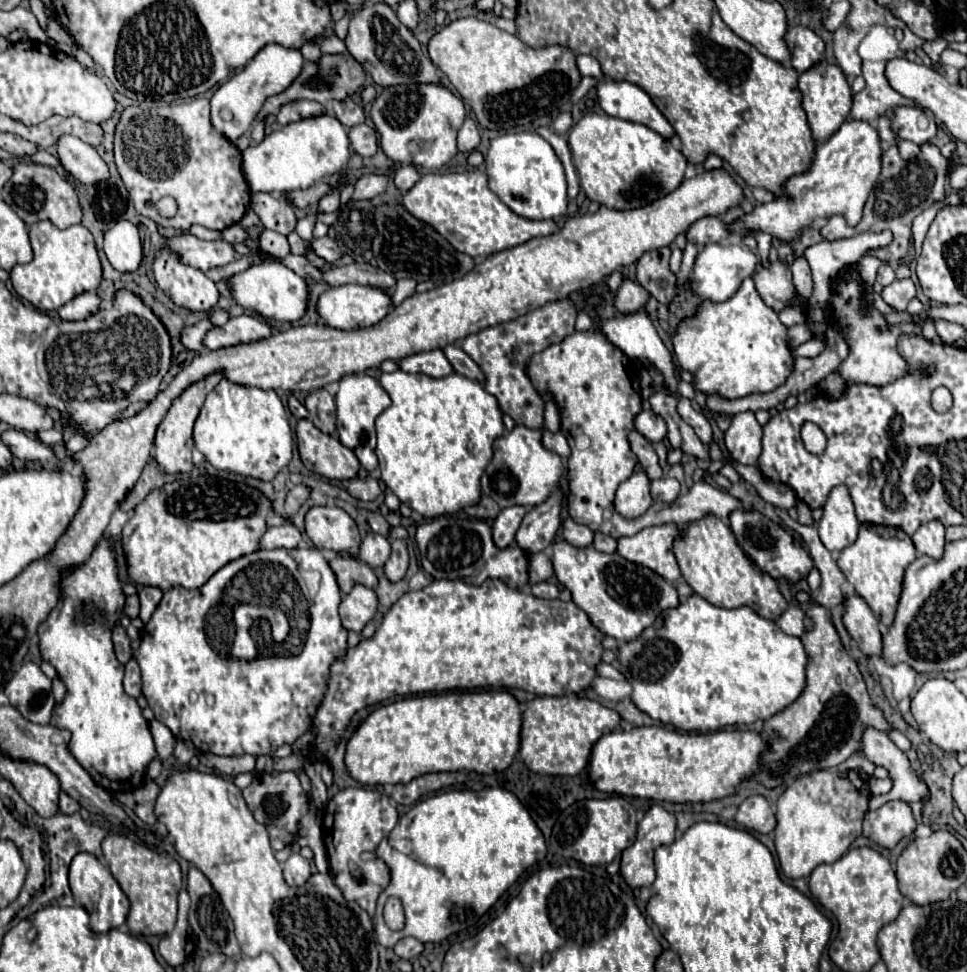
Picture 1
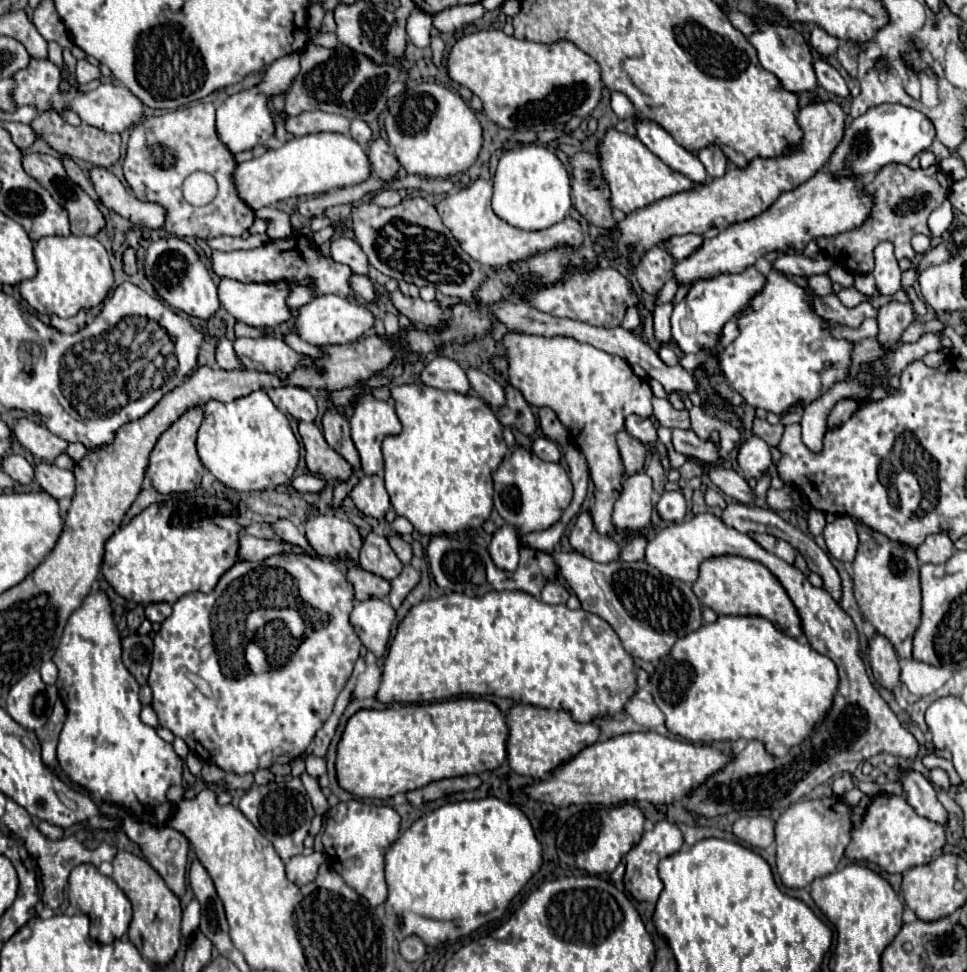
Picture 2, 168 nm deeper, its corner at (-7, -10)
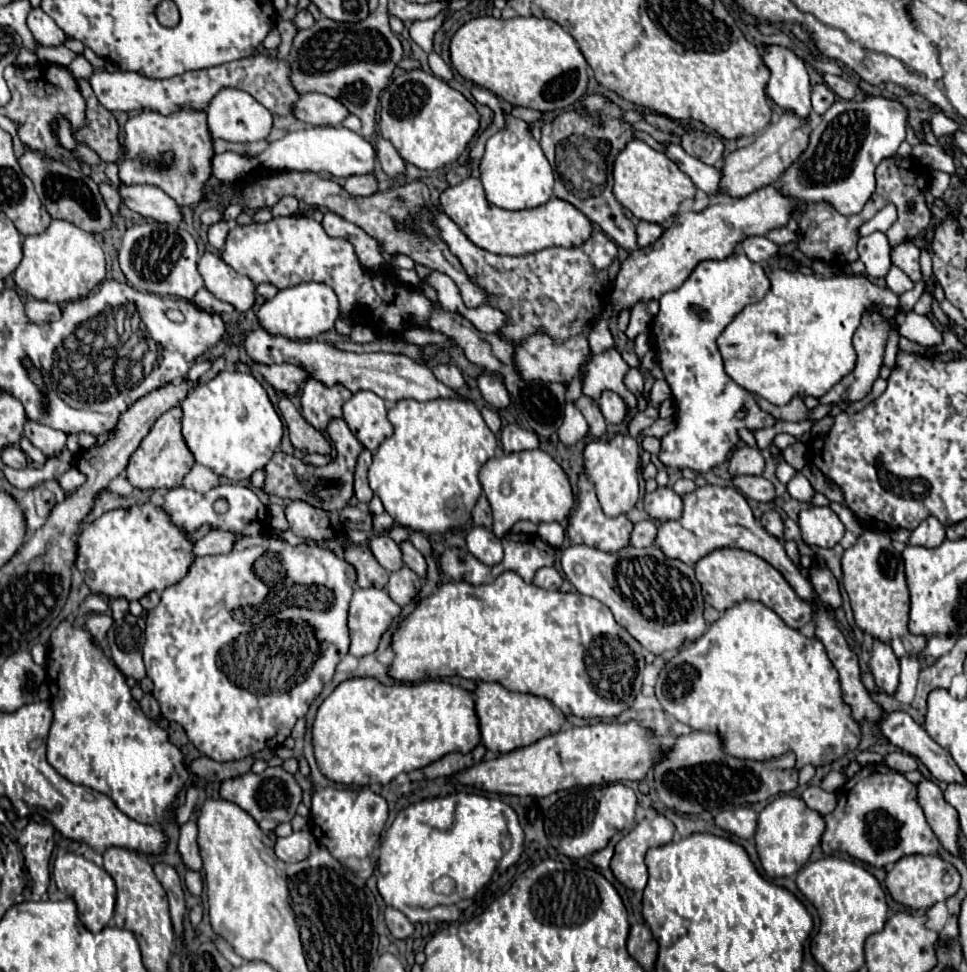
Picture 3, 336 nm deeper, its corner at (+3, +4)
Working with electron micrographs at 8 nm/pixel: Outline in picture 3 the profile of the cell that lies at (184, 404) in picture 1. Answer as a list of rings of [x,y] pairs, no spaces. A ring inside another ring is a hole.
[[[172,407],[164,415],[156,419],[156,423],[150,427],[148,435],[142,439],[138,449],[132,453],[128,461],[128,481],[134,489],[172,489],[182,485],[184,475],[192,469],[194,457],[188,451],[182,433],[180,433],[180,423],[182,423],[182,409]]]

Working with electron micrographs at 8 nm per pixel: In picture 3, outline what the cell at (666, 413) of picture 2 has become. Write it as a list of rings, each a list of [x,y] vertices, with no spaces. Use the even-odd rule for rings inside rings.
[[[630,367],[626,377],[624,377],[624,385],[634,393],[634,395],[640,395],[642,393],[642,385],[644,385],[644,377],[640,375],[638,367]]]

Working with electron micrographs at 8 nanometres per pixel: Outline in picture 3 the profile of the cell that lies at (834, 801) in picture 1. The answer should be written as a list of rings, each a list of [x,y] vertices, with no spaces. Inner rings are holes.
[[[782,795],[776,797],[770,805],[758,815],[756,827],[756,851],[760,863],[768,877],[788,877],[798,873],[798,869],[808,861],[812,849],[820,843],[820,837],[826,829],[826,823],[818,811],[806,807],[800,797]]]

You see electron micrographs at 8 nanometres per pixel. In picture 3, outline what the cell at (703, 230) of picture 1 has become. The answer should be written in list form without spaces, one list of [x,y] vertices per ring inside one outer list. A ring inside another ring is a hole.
[[[640,221],[640,225],[636,227],[636,237],[638,237],[638,245],[646,247],[650,243],[654,243],[660,235],[662,235],[662,225],[656,223],[648,223],[648,221]]]

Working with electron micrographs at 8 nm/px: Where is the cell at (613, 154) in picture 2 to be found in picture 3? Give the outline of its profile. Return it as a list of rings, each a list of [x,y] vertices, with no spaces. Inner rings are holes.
[[[630,141],[614,163],[614,195],[638,219],[664,225],[686,199],[694,199],[696,187],[692,179],[678,169],[664,153],[648,147],[644,141]]]

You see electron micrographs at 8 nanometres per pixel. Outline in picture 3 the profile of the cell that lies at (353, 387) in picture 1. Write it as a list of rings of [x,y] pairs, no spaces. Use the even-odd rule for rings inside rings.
[[[358,391],[344,403],[344,421],[356,439],[372,453],[392,433],[386,403],[372,391]]]

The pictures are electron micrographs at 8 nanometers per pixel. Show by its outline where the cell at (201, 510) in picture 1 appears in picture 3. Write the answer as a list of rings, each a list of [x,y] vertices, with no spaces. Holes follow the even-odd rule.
[[[152,503],[134,505],[130,509],[114,509],[98,517],[96,521],[84,525],[84,529],[78,533],[76,539],[76,569],[80,571],[84,583],[88,589],[96,595],[104,597],[122,597],[128,601],[142,599],[150,591],[162,593],[166,587],[178,583],[190,569],[194,555],[192,555],[192,543],[186,537],[186,531],[172,525],[170,517]]]

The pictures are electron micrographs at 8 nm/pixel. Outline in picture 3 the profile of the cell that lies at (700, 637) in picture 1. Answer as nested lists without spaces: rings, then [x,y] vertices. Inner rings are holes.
[[[760,601],[736,603],[716,623],[712,623],[710,629],[698,641],[686,643],[686,647],[678,649],[678,653],[660,669],[660,677],[658,677],[658,683],[656,683],[656,697],[660,699],[664,711],[670,713],[676,721],[680,721],[680,723],[684,723],[684,725],[688,725],[688,727],[692,727],[696,731],[708,731],[708,733],[720,735],[722,737],[722,749],[726,749],[726,753],[730,753],[732,757],[738,757],[738,759],[772,761],[772,759],[778,759],[778,757],[782,757],[782,755],[792,751],[796,755],[796,769],[802,769],[804,765],[824,767],[824,765],[828,765],[832,761],[838,761],[848,751],[854,751],[858,747],[858,743],[860,743],[860,737],[862,737],[858,721],[854,721],[854,717],[850,717],[850,707],[842,701],[838,671],[830,663],[824,645],[816,637],[808,639],[800,631],[790,629],[772,609],[768,609]]]

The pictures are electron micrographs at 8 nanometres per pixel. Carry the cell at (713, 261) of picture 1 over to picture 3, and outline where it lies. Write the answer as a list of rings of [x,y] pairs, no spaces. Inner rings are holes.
[[[732,253],[722,261],[700,261],[676,291],[660,297],[660,311],[652,321],[652,337],[676,411],[676,427],[660,439],[658,457],[666,467],[688,467],[694,473],[706,473],[724,463],[738,447],[738,431],[742,427],[756,431],[776,425],[776,419],[758,407],[756,397],[724,371],[716,343],[726,325],[746,305],[760,301],[768,291],[770,281],[764,269],[744,253]],[[742,407],[746,409],[746,417],[738,421],[736,411]]]

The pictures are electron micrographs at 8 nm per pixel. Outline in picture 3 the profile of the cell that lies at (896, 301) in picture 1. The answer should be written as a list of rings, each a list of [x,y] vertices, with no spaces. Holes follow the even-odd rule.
[[[874,305],[872,313],[864,315],[862,325],[858,327],[858,331],[854,335],[854,347],[856,347],[856,353],[858,353],[858,361],[856,361],[854,371],[848,373],[840,383],[836,383],[826,395],[822,395],[818,399],[820,405],[854,403],[854,401],[864,399],[870,393],[872,383],[878,379],[878,373],[880,373],[880,367],[882,367],[882,357],[884,357],[884,347],[886,347],[886,339],[888,339],[888,329],[890,329],[888,321],[884,321],[882,317],[878,317],[878,305]]]

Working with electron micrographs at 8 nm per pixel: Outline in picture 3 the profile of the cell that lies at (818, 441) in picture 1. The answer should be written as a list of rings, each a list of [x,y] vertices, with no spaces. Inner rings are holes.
[[[910,311],[906,321],[900,325],[900,335],[922,347],[936,347],[942,343],[942,333],[934,327],[934,323],[926,315],[918,315]]]

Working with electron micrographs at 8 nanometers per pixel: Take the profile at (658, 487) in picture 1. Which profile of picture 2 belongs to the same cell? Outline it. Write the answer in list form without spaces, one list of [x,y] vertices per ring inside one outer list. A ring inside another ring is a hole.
[[[664,491],[656,509],[664,521],[682,521],[686,515],[686,501],[682,491]]]

